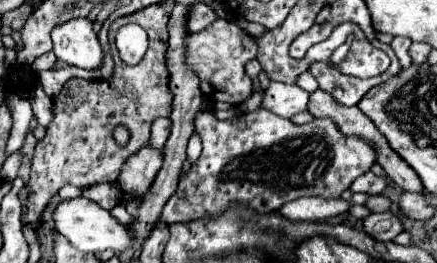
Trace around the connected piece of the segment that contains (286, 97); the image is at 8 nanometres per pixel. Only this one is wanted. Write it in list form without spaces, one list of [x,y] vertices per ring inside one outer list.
[[[271,81],[271,85],[267,87],[261,103],[261,107],[271,109],[275,115],[283,119],[291,119],[293,115],[307,111],[307,105],[309,105],[309,93],[305,89],[275,81]]]

